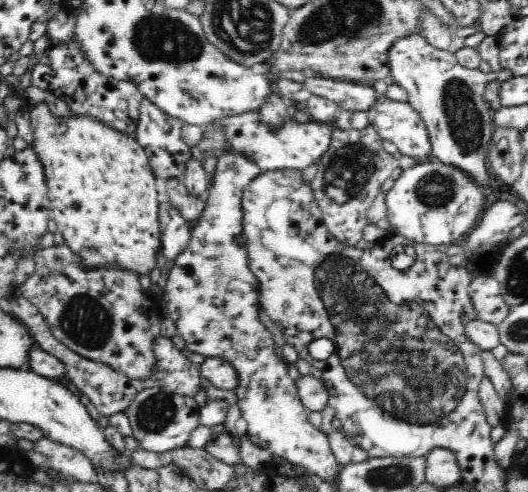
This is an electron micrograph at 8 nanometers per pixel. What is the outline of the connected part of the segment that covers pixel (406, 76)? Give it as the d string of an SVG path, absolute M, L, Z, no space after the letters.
M412 32L397 39L387 53L389 76L408 93L407 102L426 124L431 141L431 157L458 167L477 185L487 185L486 156L495 125L492 109L484 101L484 89L490 81L512 79L512 70L501 68L484 72L460 65L454 53L432 46L420 33Z

